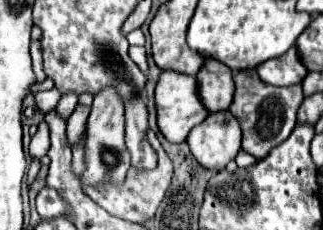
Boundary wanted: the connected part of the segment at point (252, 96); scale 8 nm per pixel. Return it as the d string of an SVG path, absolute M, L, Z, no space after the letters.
M239 70L233 74L235 80L235 98L231 104L233 116L239 118L243 128L243 144L241 148L255 156L257 160L265 158L275 146L279 146L283 140L289 138L293 126L297 124L297 108L303 100L301 84L293 86L271 86L265 84L255 70Z

